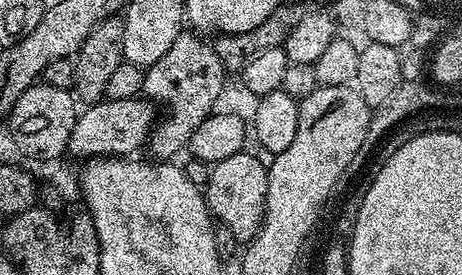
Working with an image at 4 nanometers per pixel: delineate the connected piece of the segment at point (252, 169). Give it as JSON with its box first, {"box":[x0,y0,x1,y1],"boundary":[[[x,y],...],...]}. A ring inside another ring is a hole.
{"box":[204,151,268,243],"boundary":[[[250,151],[228,155],[228,159],[213,162],[210,178],[204,186],[206,208],[210,210],[213,220],[228,227],[239,243],[250,242],[258,236],[258,228],[262,226],[268,195],[267,168],[267,162],[253,157]]]}

